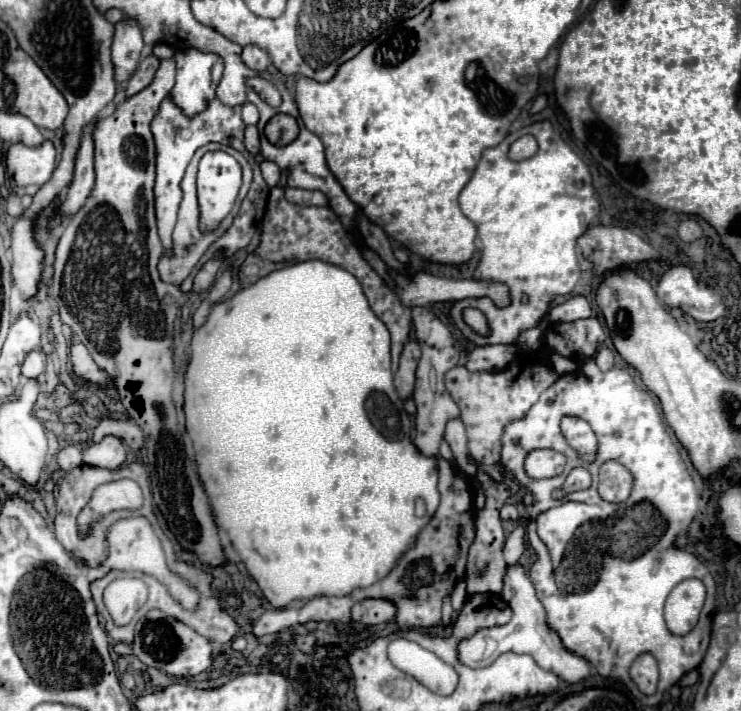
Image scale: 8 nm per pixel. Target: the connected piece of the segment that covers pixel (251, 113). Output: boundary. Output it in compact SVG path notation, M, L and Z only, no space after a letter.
M244 103L242 105L242 119L246 125L256 125L258 121L258 109L252 103Z

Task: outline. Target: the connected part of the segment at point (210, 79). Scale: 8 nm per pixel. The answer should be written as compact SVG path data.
M198 49L176 51L174 61L176 85L170 91L170 97L186 115L200 113L214 99L222 79L224 61L216 53L204 53Z

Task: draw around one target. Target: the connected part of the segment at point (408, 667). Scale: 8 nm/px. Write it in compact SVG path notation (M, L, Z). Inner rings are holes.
M402 637L394 639L388 647L388 657L398 669L410 673L416 681L434 693L450 695L456 688L455 684L447 688L449 682L445 682L445 678L438 678L438 657L414 641Z

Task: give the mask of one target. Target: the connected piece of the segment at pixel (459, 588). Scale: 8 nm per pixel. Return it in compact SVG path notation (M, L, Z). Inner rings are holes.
M462 579L462 583L458 583L456 585L456 589L454 589L454 593L452 593L452 607L456 609L456 611L460 611L462 609L462 605L464 605L464 601L466 601L466 579Z

